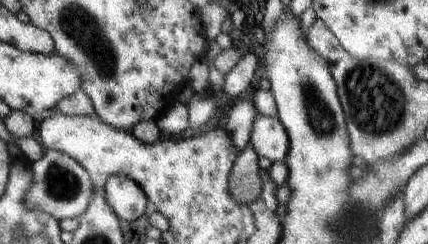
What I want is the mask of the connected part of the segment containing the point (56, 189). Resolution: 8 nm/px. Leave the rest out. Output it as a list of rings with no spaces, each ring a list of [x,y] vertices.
[[[48,149],[43,157],[32,164],[32,186],[26,193],[27,209],[40,209],[57,221],[77,219],[87,210],[94,192],[90,175],[71,156]]]

